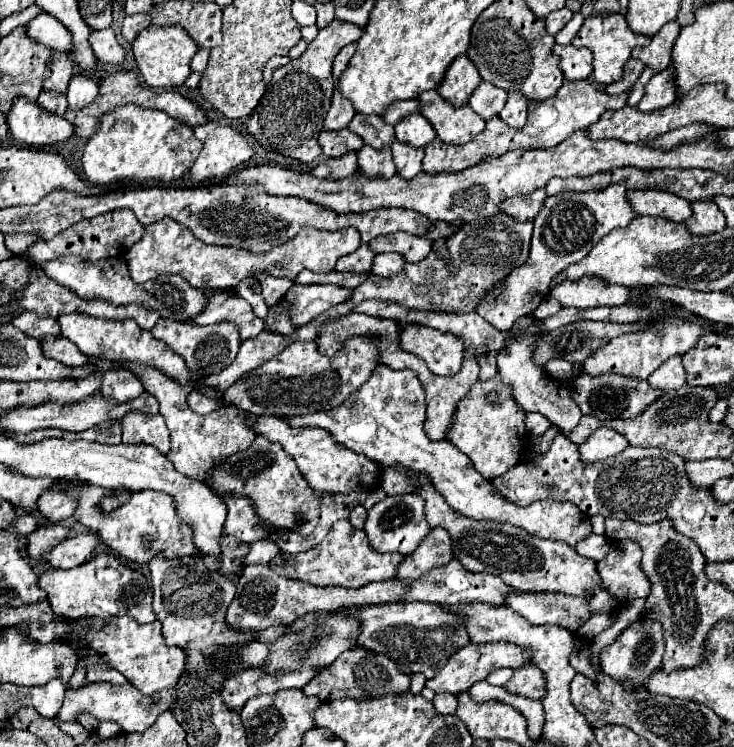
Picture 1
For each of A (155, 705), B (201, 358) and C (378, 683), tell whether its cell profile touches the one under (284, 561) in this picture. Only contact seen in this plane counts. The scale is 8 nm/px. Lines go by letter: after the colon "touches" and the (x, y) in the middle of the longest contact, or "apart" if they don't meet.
A: apart
B: apart
C: apart

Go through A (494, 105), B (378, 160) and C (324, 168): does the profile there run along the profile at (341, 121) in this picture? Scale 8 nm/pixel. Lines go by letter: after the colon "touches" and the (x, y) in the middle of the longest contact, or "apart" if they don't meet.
A: apart
B: apart
C: apart

